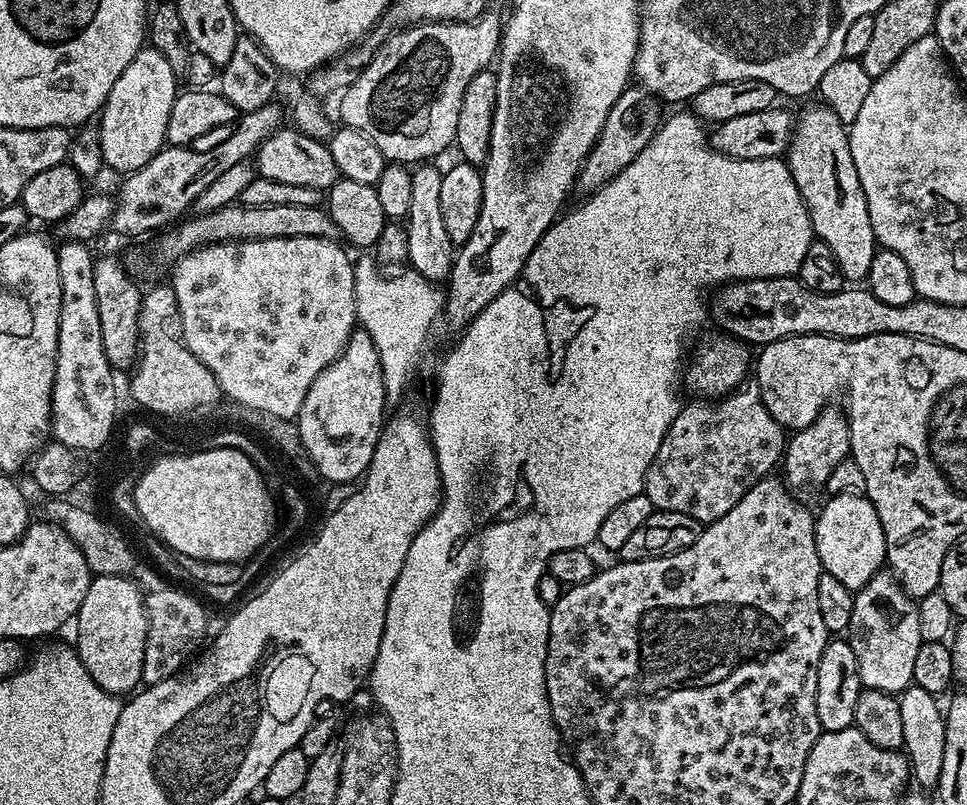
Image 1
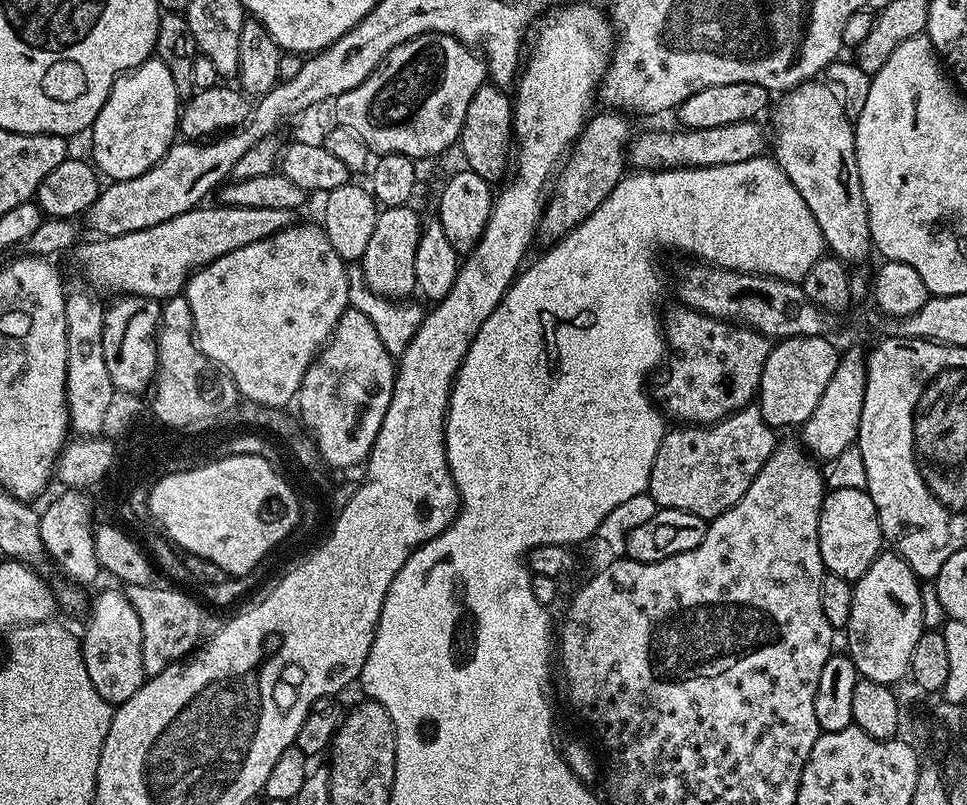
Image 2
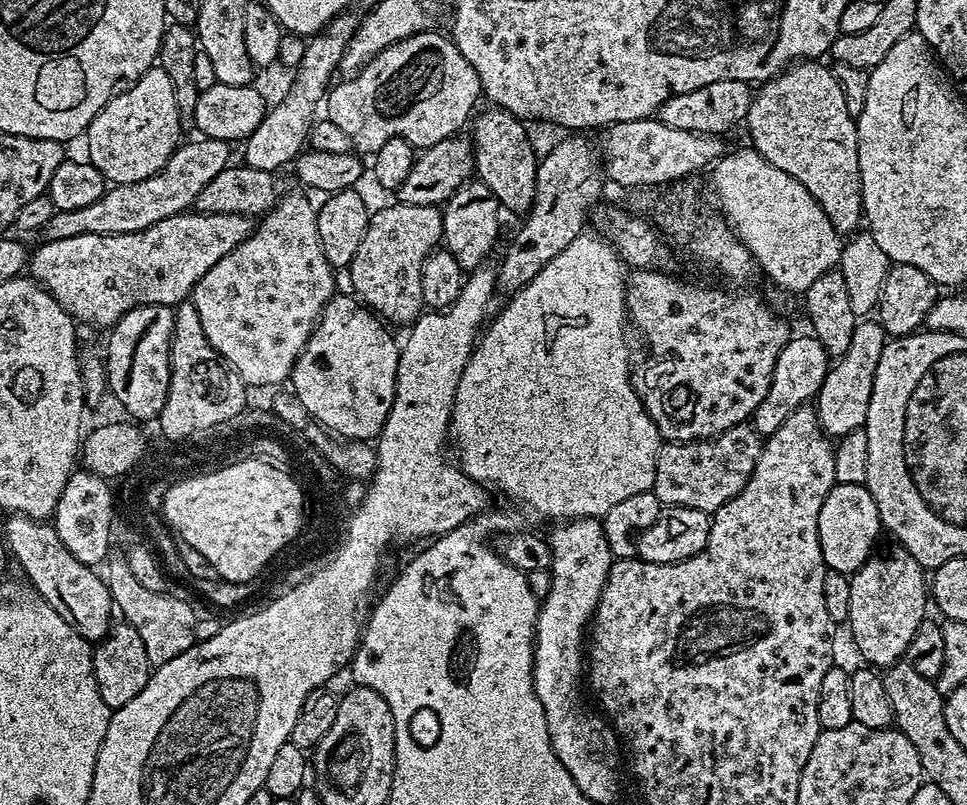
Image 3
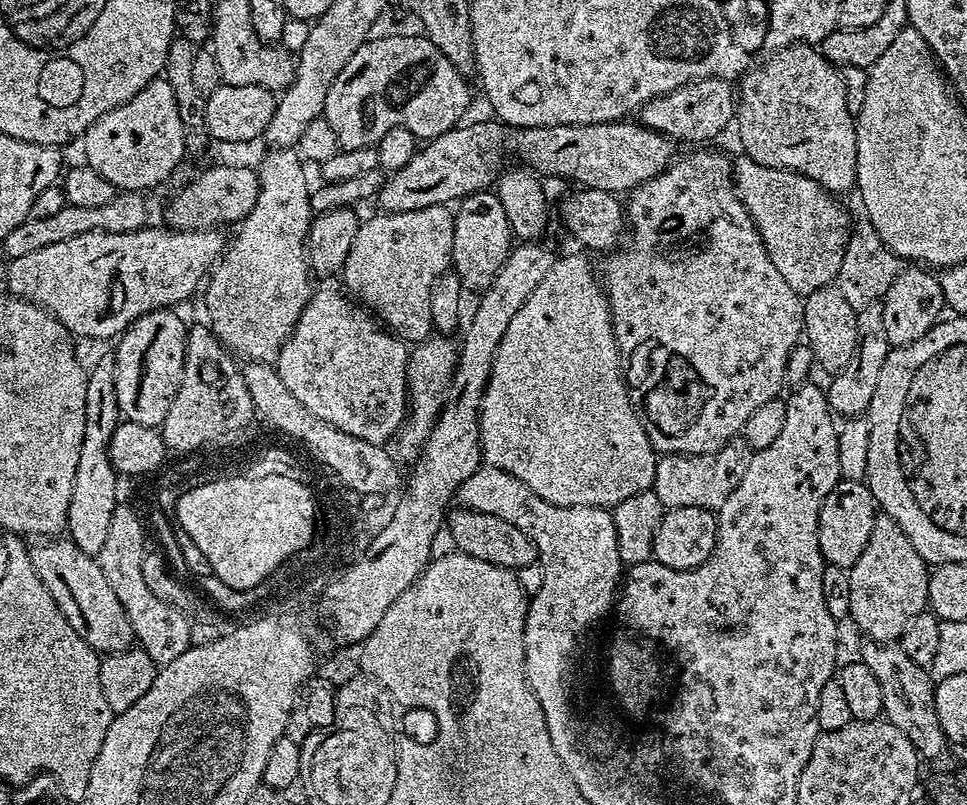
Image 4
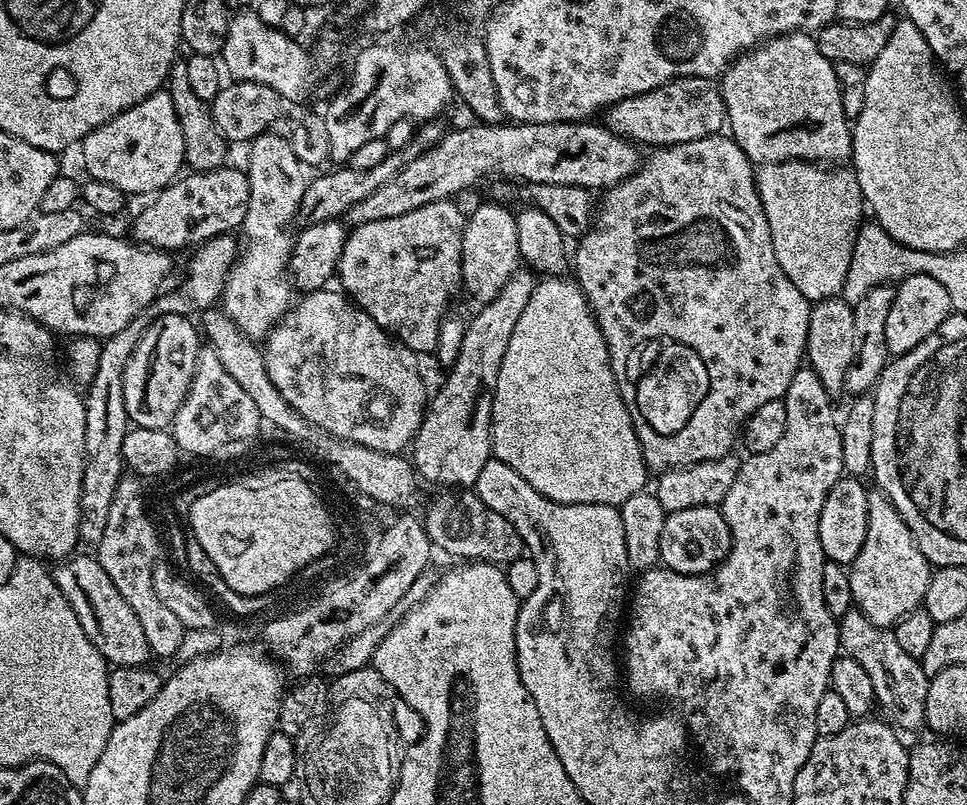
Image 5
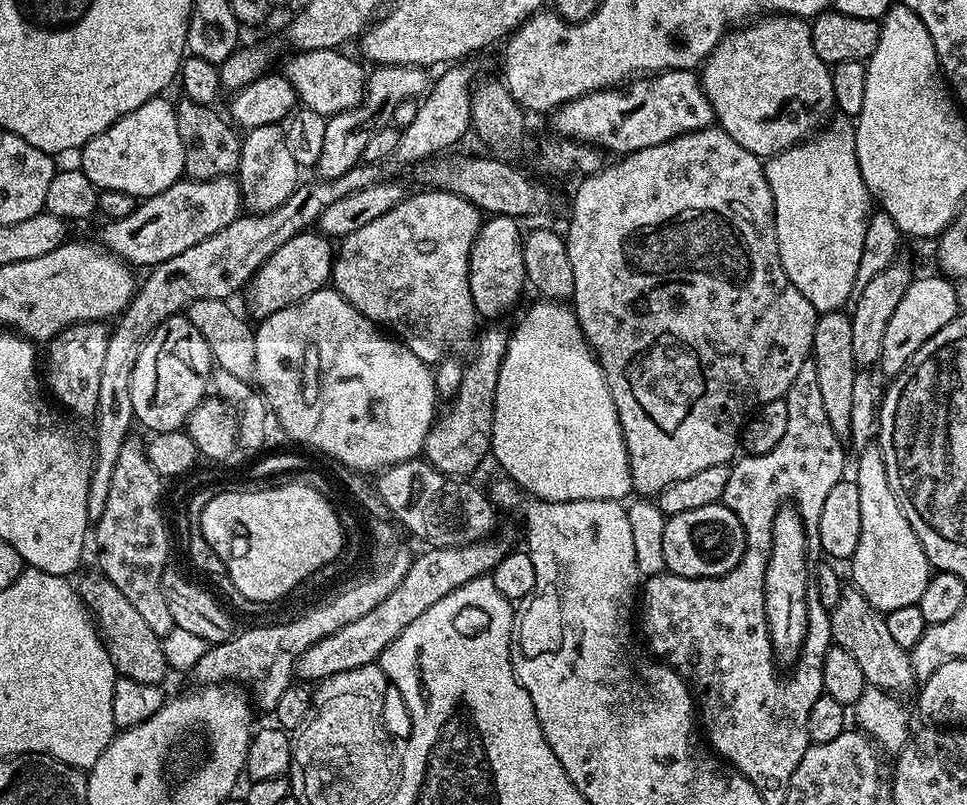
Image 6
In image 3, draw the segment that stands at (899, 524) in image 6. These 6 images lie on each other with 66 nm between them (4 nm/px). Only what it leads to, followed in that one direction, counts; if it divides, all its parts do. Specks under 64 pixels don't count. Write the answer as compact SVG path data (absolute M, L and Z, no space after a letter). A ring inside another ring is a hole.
M892 546L889 552L879 552L869 556L867 562L858 571L851 573L850 614L847 621L852 638L865 659L863 661L876 668L887 668L903 657L914 632L926 618L928 584L925 568L906 549Z

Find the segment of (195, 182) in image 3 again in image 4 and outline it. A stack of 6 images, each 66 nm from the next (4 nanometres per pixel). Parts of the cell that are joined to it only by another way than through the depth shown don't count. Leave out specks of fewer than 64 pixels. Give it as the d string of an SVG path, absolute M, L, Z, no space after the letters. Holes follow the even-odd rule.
M121 191L106 206L74 206L67 203L62 210L47 218L26 219L2 241L2 248L9 261L26 258L26 254L34 254L34 250L42 250L46 246L54 246L54 242L66 242L66 238L78 238L78 234L91 232L137 232L145 227L148 220L148 204L144 201L144 192Z

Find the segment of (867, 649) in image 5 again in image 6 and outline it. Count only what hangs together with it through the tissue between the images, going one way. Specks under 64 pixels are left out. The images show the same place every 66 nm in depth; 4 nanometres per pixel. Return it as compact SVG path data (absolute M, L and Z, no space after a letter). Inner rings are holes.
M855 586L841 589L838 605L829 611L832 641L853 655L862 669L865 681L895 696L915 689L917 679L913 670L911 653L898 644L887 632L885 615L871 606Z

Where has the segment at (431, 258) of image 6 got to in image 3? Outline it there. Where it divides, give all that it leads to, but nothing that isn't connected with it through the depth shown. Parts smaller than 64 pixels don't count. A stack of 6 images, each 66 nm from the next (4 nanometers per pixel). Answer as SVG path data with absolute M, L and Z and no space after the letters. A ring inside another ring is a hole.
M393 202L389 208L380 208L371 213L368 217L366 234L362 234L362 243L358 245L358 254L354 254L350 265L352 272L351 291L371 311L385 321L393 320L396 324L408 326L415 321L416 317L421 315L425 307L422 298L422 278L420 271L426 262L426 258L431 252L437 251L438 245L444 238L444 213L435 204L430 206L410 206Z

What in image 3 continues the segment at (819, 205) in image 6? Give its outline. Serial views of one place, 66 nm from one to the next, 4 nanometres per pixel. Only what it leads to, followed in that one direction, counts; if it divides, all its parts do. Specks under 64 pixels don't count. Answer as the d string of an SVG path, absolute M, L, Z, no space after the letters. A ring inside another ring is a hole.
M748 146L741 152L732 150L723 155L715 162L711 172L710 182L718 186L718 191L724 196L726 214L732 216L732 221L740 224L740 232L746 234L744 245L751 250L753 261L758 262L759 271L761 268L778 287L803 294L812 283L822 278L822 274L833 271L839 265L841 233L836 231L822 206L818 206L818 202L810 194L810 190L790 178L790 174L770 166L766 158L762 158Z

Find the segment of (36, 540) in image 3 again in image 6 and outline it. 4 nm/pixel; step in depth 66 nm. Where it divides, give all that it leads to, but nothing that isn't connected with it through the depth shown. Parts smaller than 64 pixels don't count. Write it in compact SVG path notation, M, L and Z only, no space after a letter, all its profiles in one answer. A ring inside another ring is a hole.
M102 574L95 575L84 576L78 580L78 591L99 631L100 641L104 643L110 662L120 676L130 678L134 682L163 685L168 668L170 672L170 656L164 651L162 637L150 630L142 614L138 614L134 606L130 606L126 594L122 594L118 586L111 584Z

